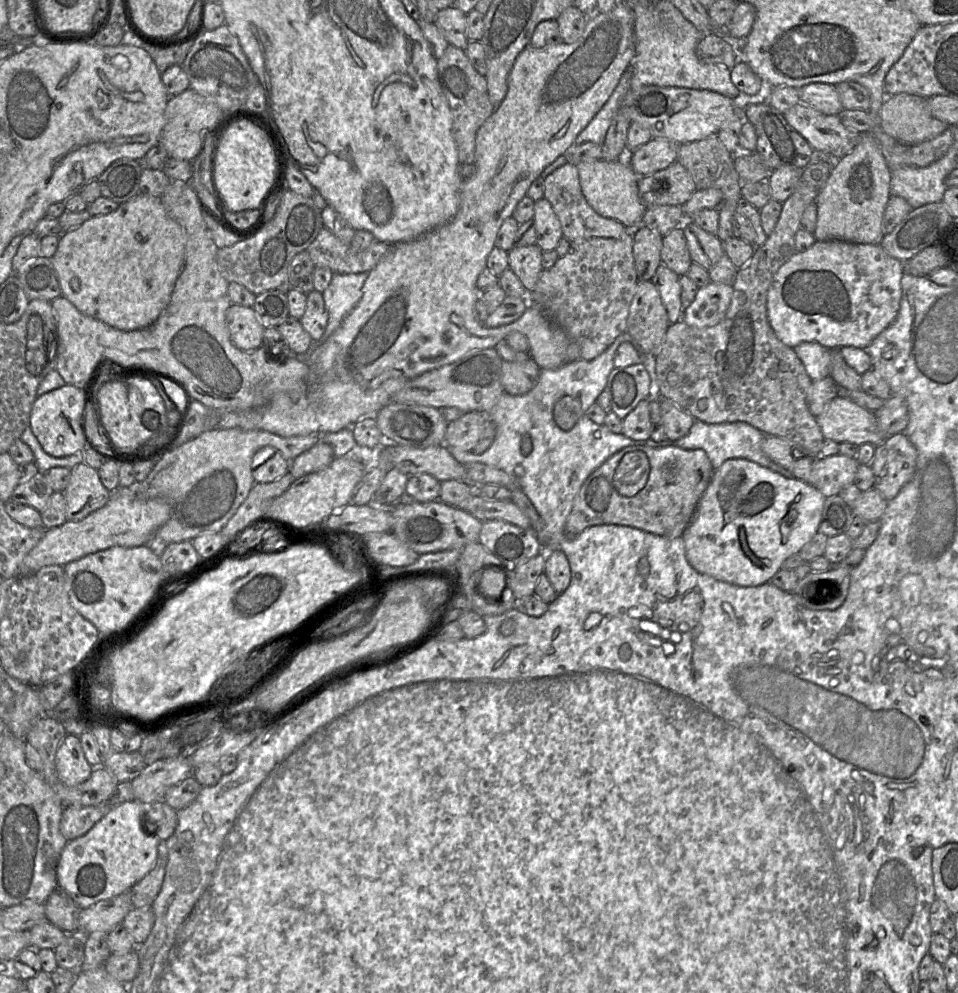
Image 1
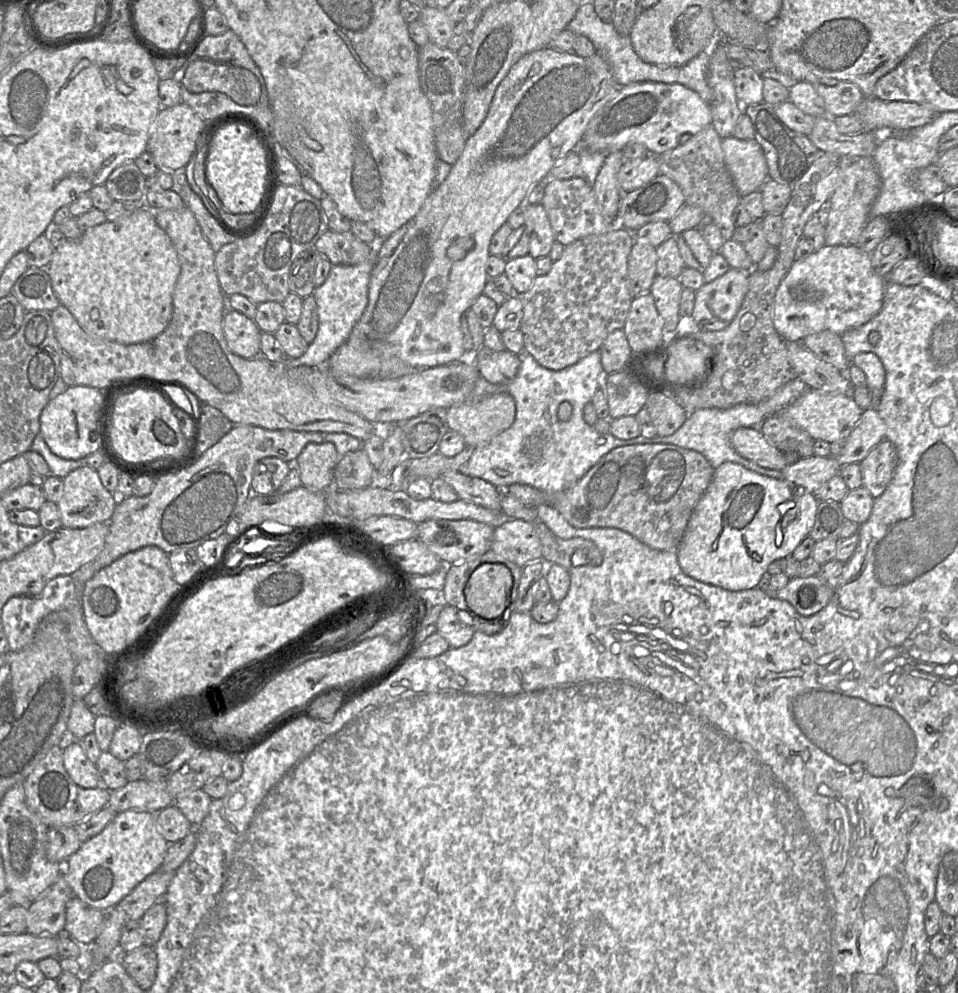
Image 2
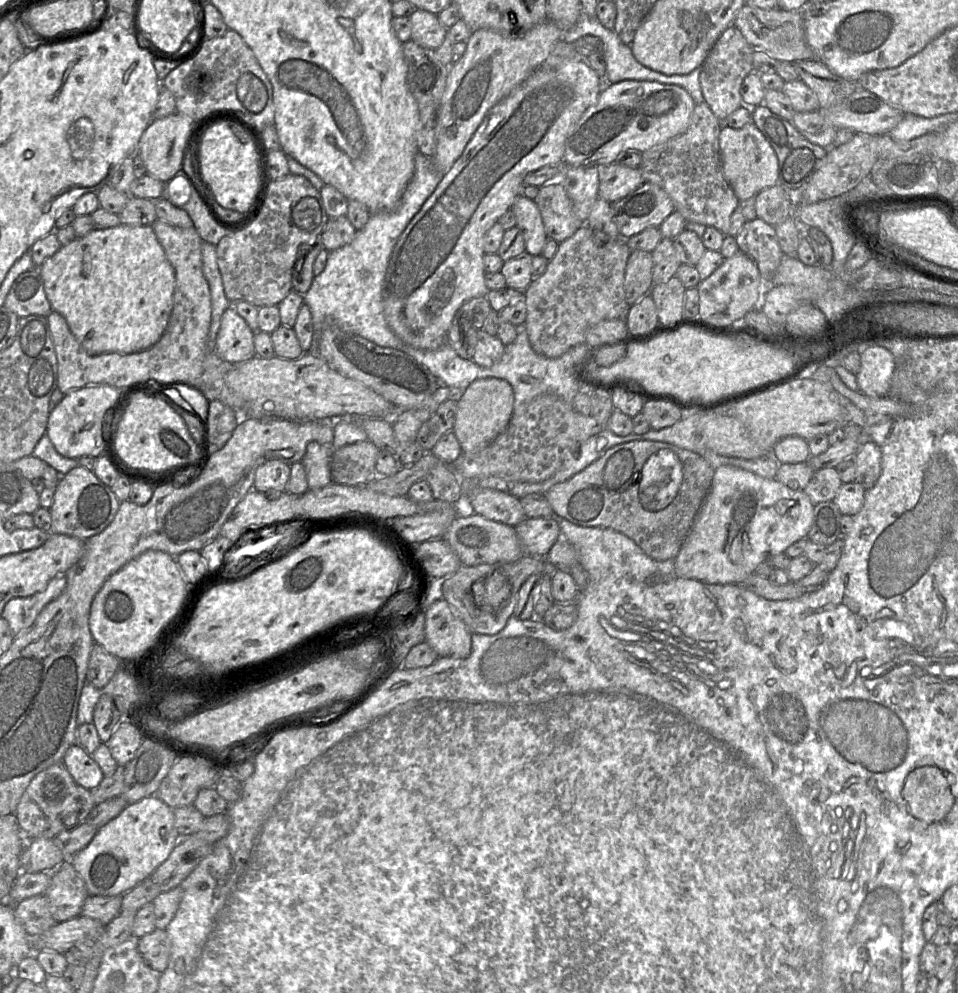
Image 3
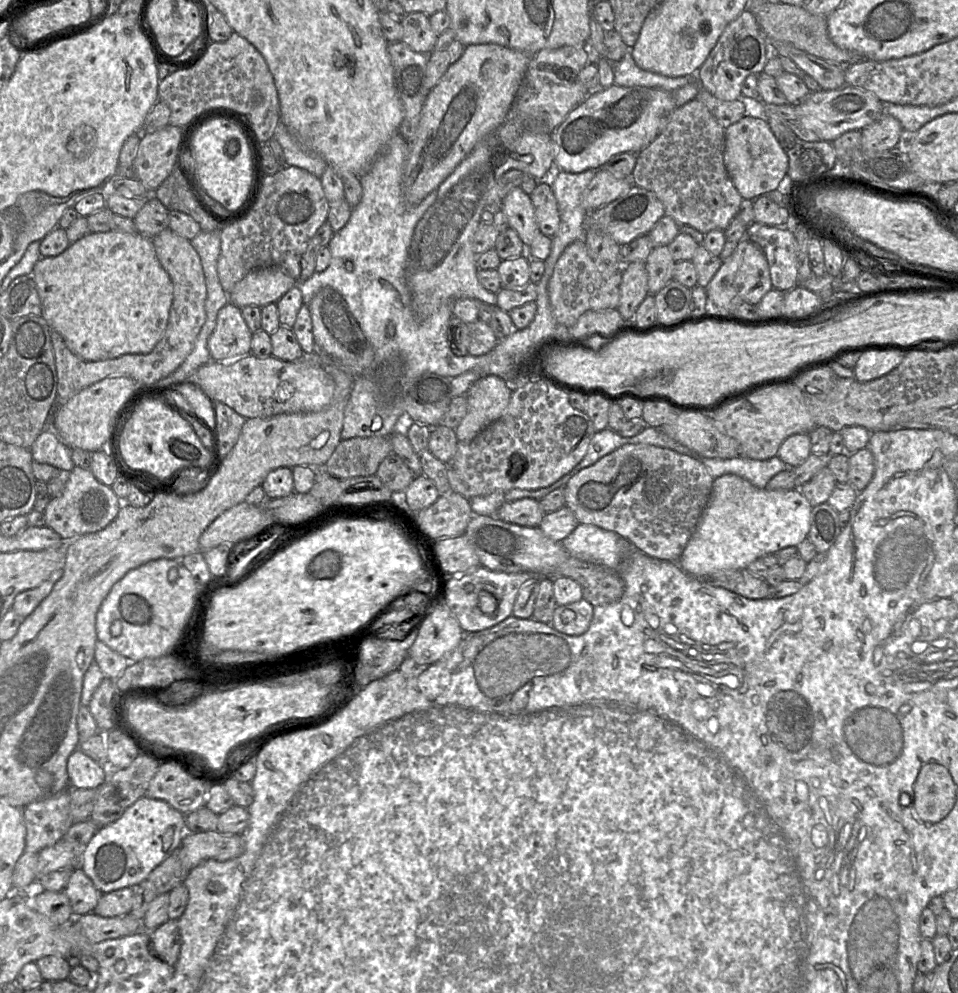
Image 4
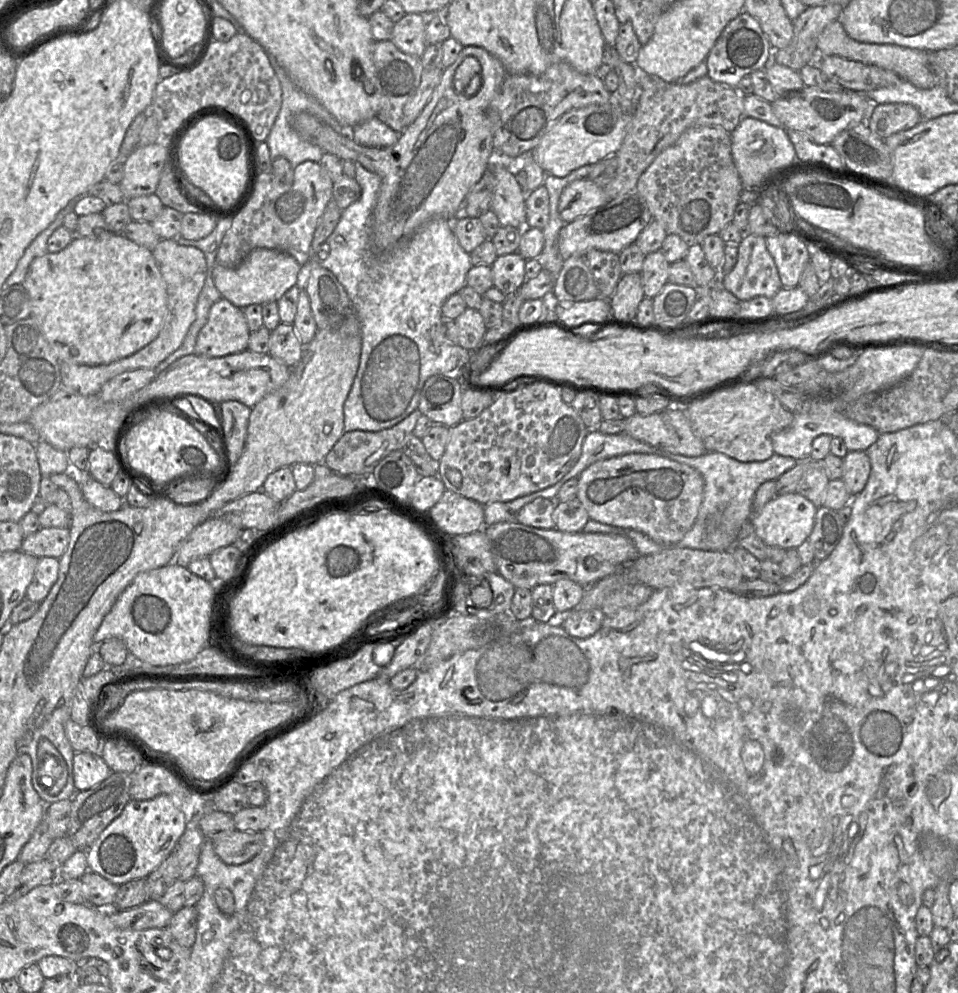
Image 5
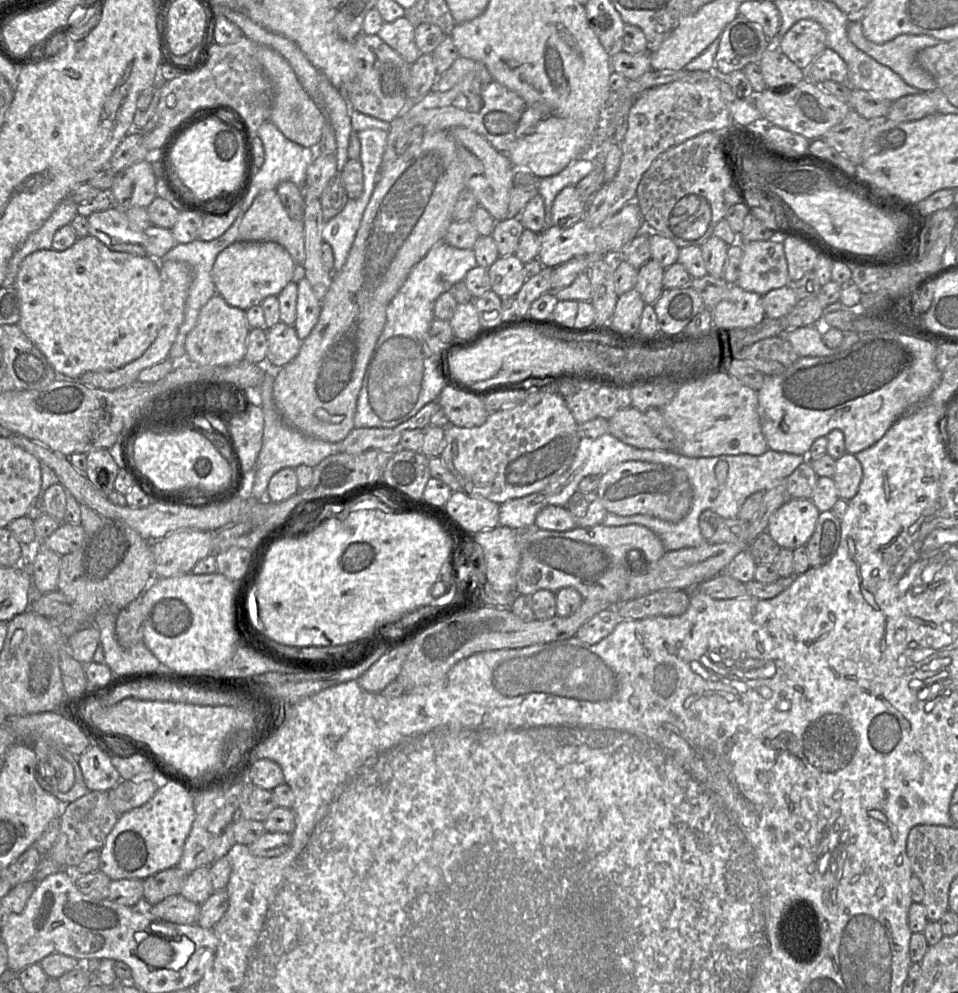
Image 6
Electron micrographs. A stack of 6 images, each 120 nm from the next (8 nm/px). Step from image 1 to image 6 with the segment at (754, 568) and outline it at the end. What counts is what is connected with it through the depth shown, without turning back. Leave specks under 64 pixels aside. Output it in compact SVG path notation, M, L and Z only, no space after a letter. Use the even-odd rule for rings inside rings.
M788 499L770 517L766 532L781 548L794 550L808 542L819 515L810 499Z

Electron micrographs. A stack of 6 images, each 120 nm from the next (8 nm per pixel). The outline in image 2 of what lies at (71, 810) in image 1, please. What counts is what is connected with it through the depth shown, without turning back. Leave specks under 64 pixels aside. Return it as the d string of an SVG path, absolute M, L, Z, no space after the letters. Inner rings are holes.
M73 826L49 828L46 856L52 862L64 864L67 858L76 852L83 843Z

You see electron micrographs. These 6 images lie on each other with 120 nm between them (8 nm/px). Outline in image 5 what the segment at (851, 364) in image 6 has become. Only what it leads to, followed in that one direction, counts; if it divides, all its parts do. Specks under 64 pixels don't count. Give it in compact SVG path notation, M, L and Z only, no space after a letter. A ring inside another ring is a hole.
M909 344L864 346L858 348L856 361L845 370L835 373L821 370L805 383L790 386L801 391L803 404L800 412L793 413L791 425L773 436L774 453L796 461L806 461L810 459L814 439L820 435L842 438L850 452L866 451L877 441L879 432L871 426L847 418L845 410L862 395L886 390L907 378L917 367L925 349Z

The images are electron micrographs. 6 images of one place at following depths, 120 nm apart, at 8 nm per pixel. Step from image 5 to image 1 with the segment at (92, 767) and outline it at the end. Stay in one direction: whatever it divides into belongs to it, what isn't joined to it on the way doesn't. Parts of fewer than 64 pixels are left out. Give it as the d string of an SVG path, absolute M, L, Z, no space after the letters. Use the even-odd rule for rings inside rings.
M66 735L56 752L55 766L59 778L68 786L77 786L90 777L92 766L84 755L78 736Z

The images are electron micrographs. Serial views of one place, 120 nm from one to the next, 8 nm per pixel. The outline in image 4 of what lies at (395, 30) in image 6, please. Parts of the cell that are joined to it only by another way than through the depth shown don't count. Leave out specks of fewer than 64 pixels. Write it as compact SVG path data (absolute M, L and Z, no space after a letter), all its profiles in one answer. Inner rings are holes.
M410 12L401 21L401 41L412 50L429 55L437 41L438 34L431 28L430 18L423 12Z

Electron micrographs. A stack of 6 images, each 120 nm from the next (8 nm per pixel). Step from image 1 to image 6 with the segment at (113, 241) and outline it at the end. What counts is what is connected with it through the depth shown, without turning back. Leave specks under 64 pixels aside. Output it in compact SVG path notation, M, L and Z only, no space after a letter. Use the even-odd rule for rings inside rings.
M93 236L78 238L64 251L39 250L20 264L15 288L20 299L17 325L44 354L58 378L77 379L88 371L114 370L139 358L162 324L163 292L159 261L112 251Z

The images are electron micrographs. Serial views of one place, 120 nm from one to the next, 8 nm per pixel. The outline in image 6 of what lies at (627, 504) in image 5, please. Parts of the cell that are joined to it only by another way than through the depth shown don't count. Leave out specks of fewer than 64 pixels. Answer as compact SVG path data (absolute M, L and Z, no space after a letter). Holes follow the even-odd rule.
M626 461L601 476L596 490L607 513L618 516L646 515L677 523L689 512L693 489L685 471L670 465L644 461Z

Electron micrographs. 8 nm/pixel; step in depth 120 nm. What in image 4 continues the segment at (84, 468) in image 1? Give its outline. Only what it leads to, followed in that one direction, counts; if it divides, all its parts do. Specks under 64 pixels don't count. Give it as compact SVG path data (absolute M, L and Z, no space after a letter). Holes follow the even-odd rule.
M74 466L66 475L66 484L60 497L53 498L44 510L46 526L60 535L63 541L71 541L82 535L104 529L118 515L122 500L112 488L99 482L90 469Z

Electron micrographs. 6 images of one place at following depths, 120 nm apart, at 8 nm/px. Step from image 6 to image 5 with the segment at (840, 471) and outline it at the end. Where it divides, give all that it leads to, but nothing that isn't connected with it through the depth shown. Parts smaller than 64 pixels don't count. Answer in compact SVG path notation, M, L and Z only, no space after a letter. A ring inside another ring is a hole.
M848 451L843 458L842 480L851 496L855 497L865 488L871 472L871 463L865 451Z

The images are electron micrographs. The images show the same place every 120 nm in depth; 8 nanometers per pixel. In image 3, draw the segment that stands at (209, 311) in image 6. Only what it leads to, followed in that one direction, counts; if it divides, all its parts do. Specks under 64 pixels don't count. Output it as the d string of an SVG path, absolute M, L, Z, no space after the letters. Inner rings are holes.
M230 305L221 317L215 353L229 364L246 362L256 356L254 334L233 305Z

